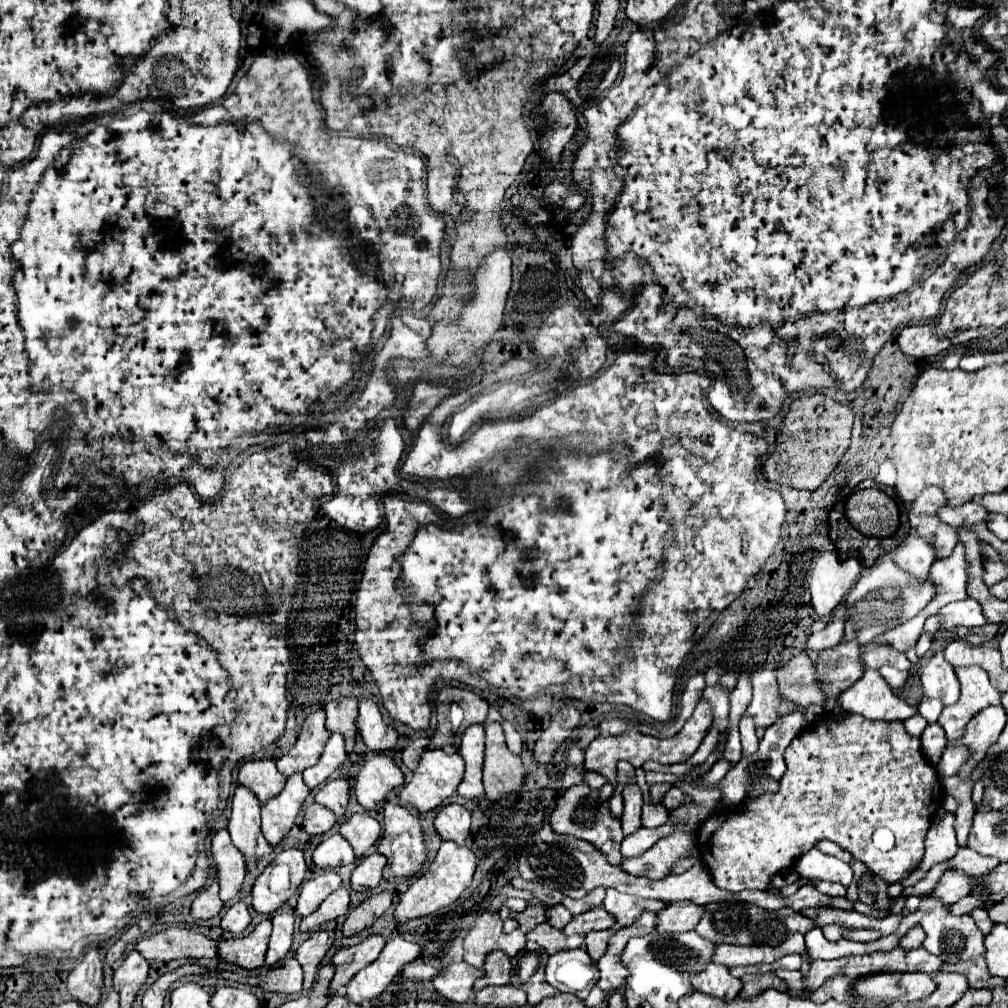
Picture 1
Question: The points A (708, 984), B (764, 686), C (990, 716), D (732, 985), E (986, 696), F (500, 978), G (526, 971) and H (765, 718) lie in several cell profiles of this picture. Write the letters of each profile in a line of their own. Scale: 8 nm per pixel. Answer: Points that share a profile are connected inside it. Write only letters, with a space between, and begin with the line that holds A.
A D
B H
C
E
F
G

